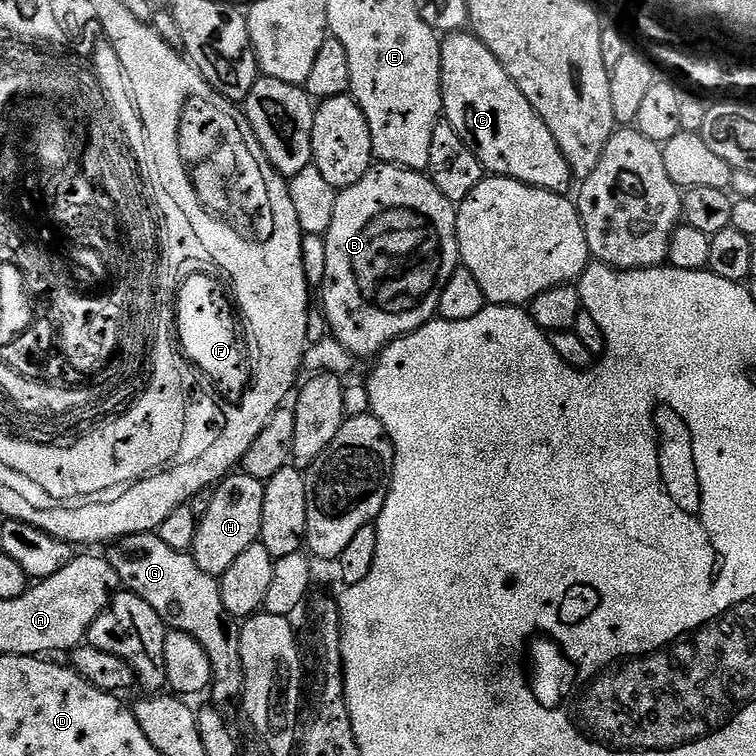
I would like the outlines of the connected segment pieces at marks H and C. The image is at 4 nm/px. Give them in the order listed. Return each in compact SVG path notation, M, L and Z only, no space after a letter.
M229 474L213 491L210 510L199 517L200 525L194 534L191 556L198 562L198 570L207 576L219 577L230 570L234 558L246 550L246 546L257 543L262 530L262 502L265 481L243 474Z
M471 31L454 32L443 37L440 45L442 54L442 113L443 119L474 150L478 162L485 173L493 176L509 176L523 184L535 188L544 188L547 192L567 193L568 187L574 183L572 167L566 162L562 150L558 150L558 142L554 142L554 134L546 127L546 122L538 118L534 106L526 102L526 94L514 86L514 78L506 74L502 62L490 54L490 50Z

